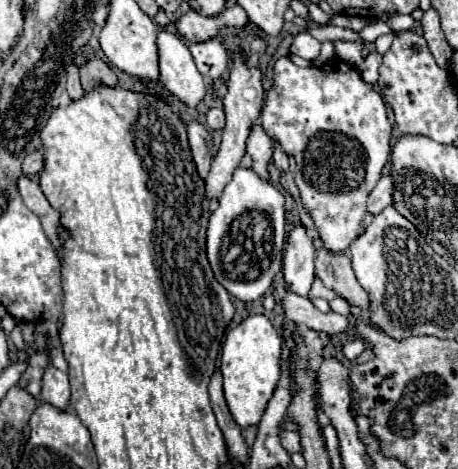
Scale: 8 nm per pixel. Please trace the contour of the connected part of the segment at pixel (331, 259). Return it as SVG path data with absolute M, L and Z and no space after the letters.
M314 239L314 247L316 247L316 275L322 279L322 283L334 289L340 297L356 301L356 305L360 305L360 309L364 309L364 315L368 317L368 295L354 277L350 257L346 253L332 253L330 249L324 247L322 239Z

